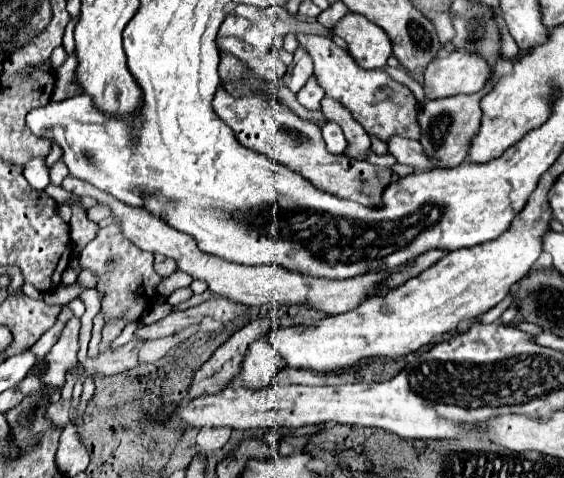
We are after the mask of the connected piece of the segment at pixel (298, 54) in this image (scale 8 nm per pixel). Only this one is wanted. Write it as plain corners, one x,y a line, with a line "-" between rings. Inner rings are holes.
297,48
293,54
293,64
289,64
287,72
285,72
285,82
287,82
289,90
293,94
297,94
305,86
305,80
311,76
313,76
313,62
305,54
303,48

